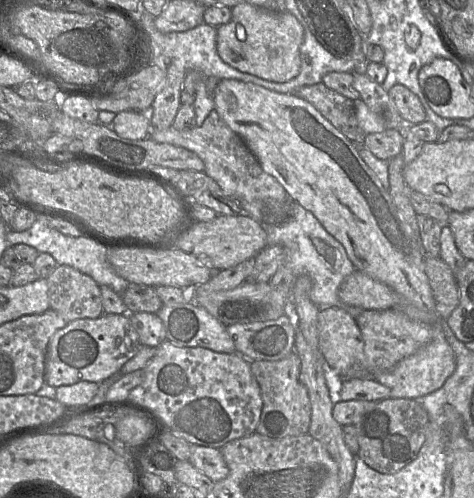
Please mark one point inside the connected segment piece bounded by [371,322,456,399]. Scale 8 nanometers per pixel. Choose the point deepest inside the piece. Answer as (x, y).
(425, 371)

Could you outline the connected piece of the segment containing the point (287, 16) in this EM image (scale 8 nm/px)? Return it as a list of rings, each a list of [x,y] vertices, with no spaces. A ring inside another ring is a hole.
[[[248,2],[232,7],[231,12],[231,20],[216,27],[217,53],[226,64],[241,72],[277,83],[288,82],[299,75],[304,29],[293,14],[258,8]]]

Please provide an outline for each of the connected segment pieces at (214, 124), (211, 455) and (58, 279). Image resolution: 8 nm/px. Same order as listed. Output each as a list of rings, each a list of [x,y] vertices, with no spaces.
[[[215,110],[210,112],[201,126],[189,130],[179,131],[173,127],[158,130],[152,129],[150,125],[148,138],[158,143],[185,148],[198,155],[204,162],[204,173],[214,179],[229,196],[246,201],[290,198],[282,185],[273,176],[263,171],[243,140],[225,124]]]
[[[191,444],[190,450],[190,463],[213,482],[227,477],[229,468],[220,449]]]
[[[57,265],[46,280],[50,309],[67,323],[104,314],[100,286],[90,276],[71,266]]]

